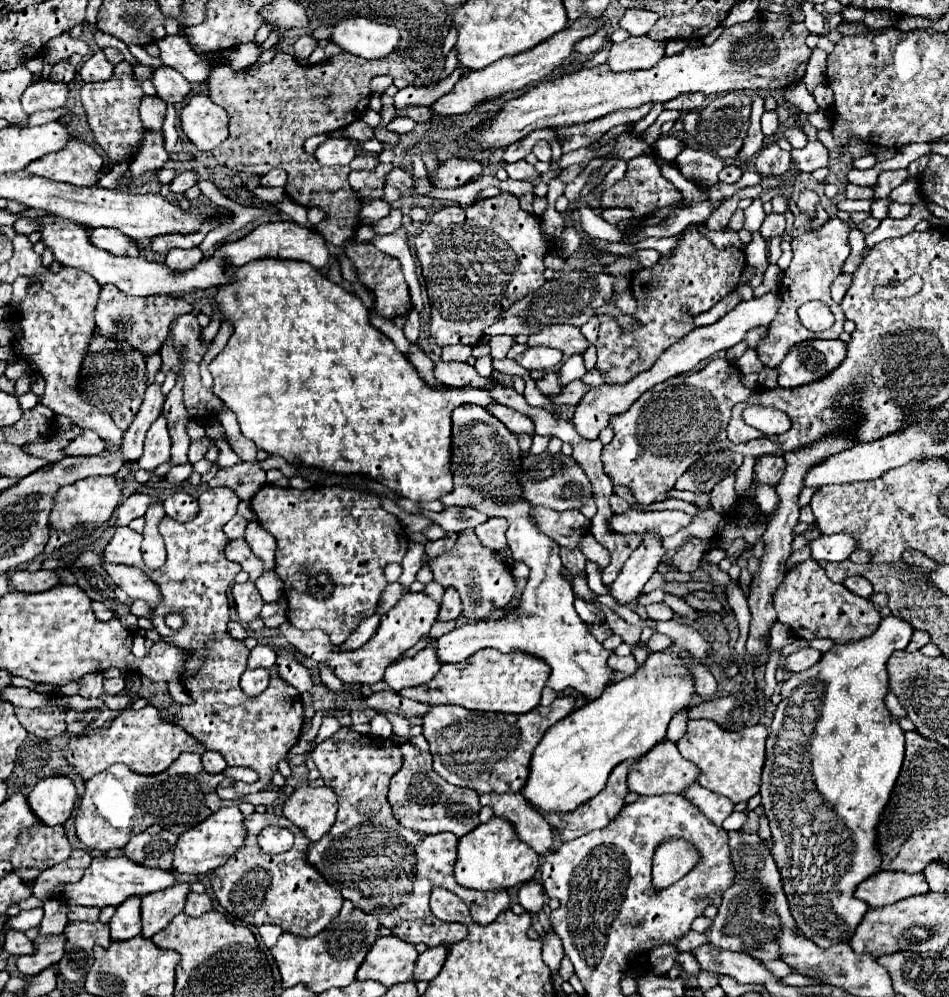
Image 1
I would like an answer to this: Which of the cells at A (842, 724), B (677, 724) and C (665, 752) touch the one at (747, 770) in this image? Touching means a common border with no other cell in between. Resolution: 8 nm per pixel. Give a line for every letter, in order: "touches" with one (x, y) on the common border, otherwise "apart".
A: touches (764, 761)
B: touches (684, 732)
C: touches (689, 761)

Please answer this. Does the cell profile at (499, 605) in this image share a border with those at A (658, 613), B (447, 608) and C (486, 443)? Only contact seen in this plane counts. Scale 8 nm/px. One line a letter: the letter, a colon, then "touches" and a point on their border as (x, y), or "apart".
A: apart
B: touches (459, 596)
C: touches (489, 619)

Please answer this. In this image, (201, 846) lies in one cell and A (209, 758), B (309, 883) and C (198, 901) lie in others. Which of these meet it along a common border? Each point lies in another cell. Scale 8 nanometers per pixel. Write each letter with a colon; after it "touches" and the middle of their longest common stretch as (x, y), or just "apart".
A: apart
B: touches (237, 851)
C: apart

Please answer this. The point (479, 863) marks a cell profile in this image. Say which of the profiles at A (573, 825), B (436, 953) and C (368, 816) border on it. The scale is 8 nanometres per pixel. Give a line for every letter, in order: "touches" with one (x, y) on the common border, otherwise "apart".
A: apart
B: apart
C: touches (463, 885)

